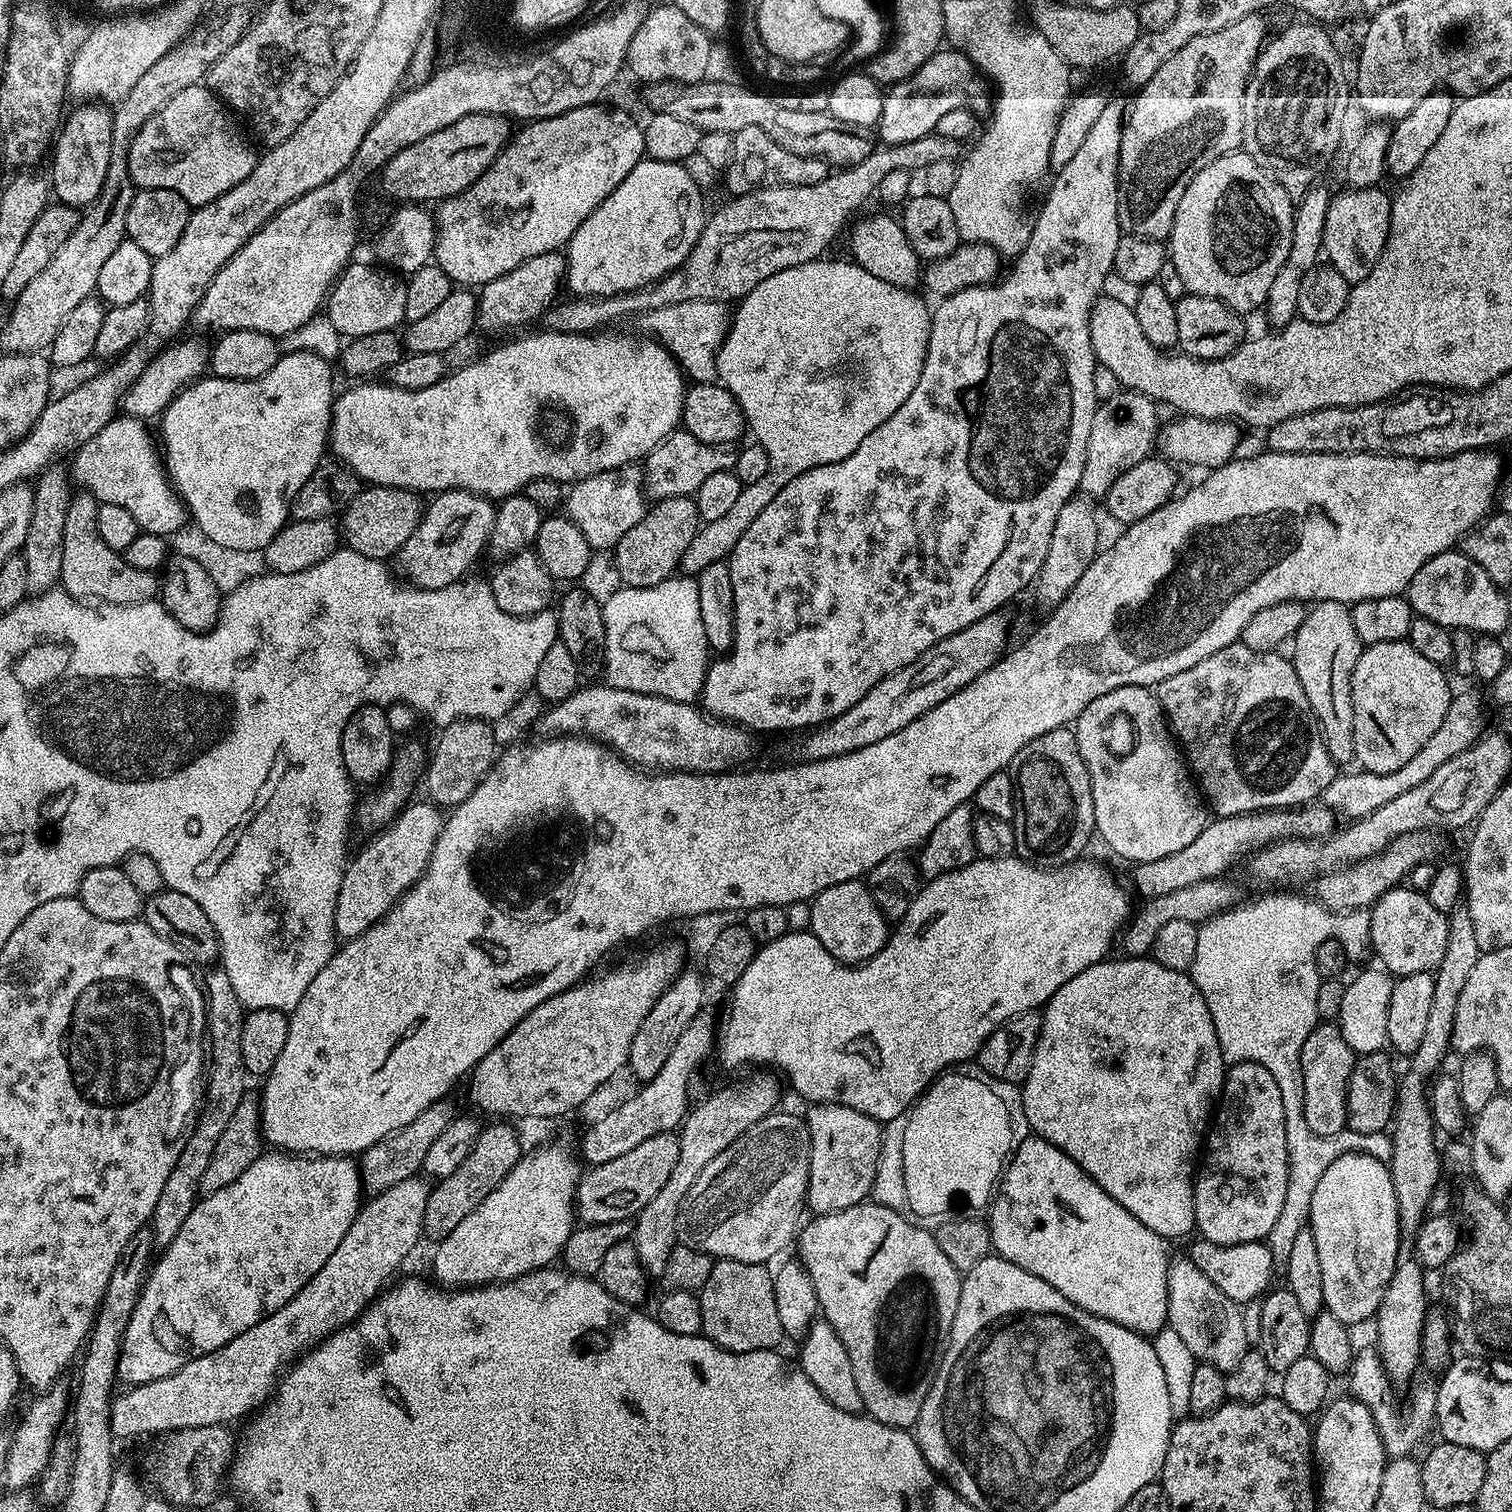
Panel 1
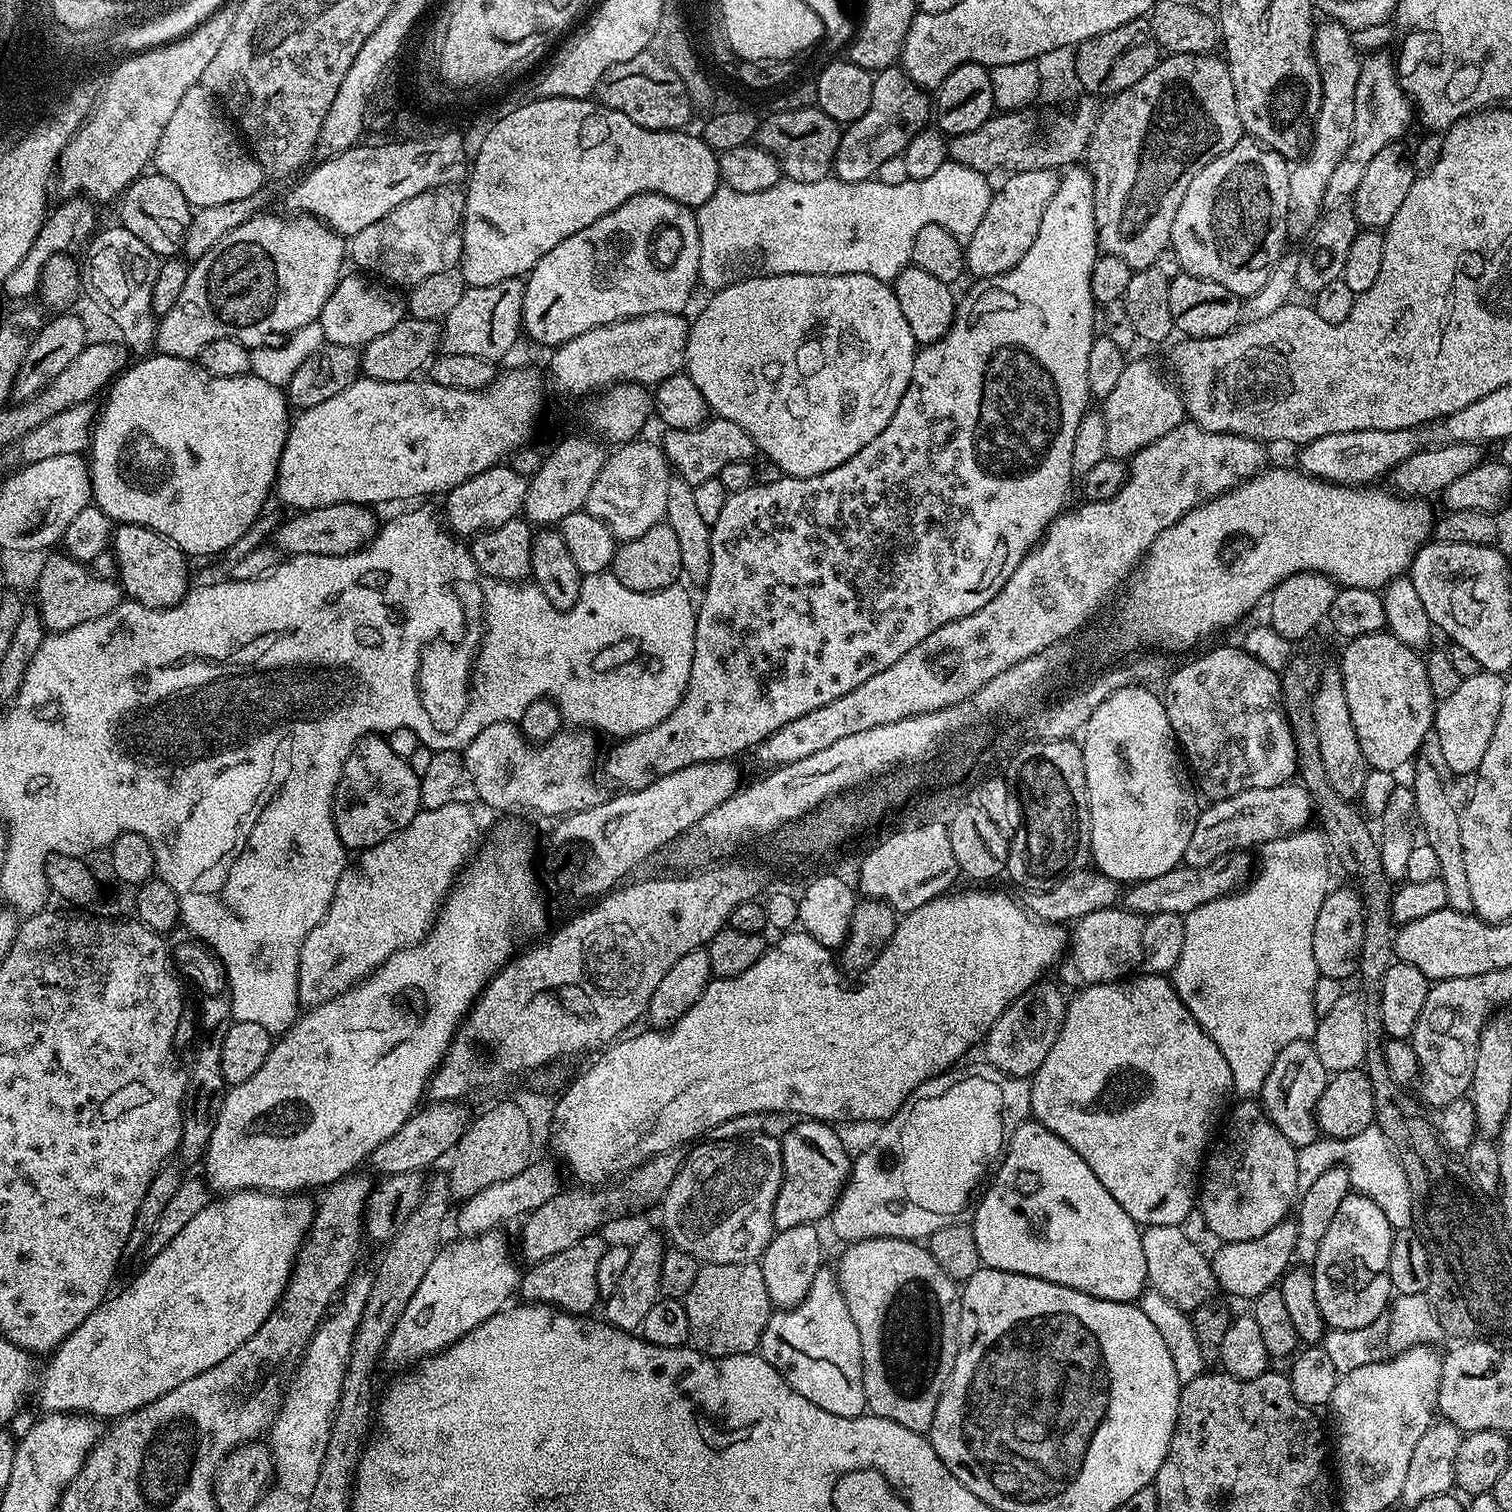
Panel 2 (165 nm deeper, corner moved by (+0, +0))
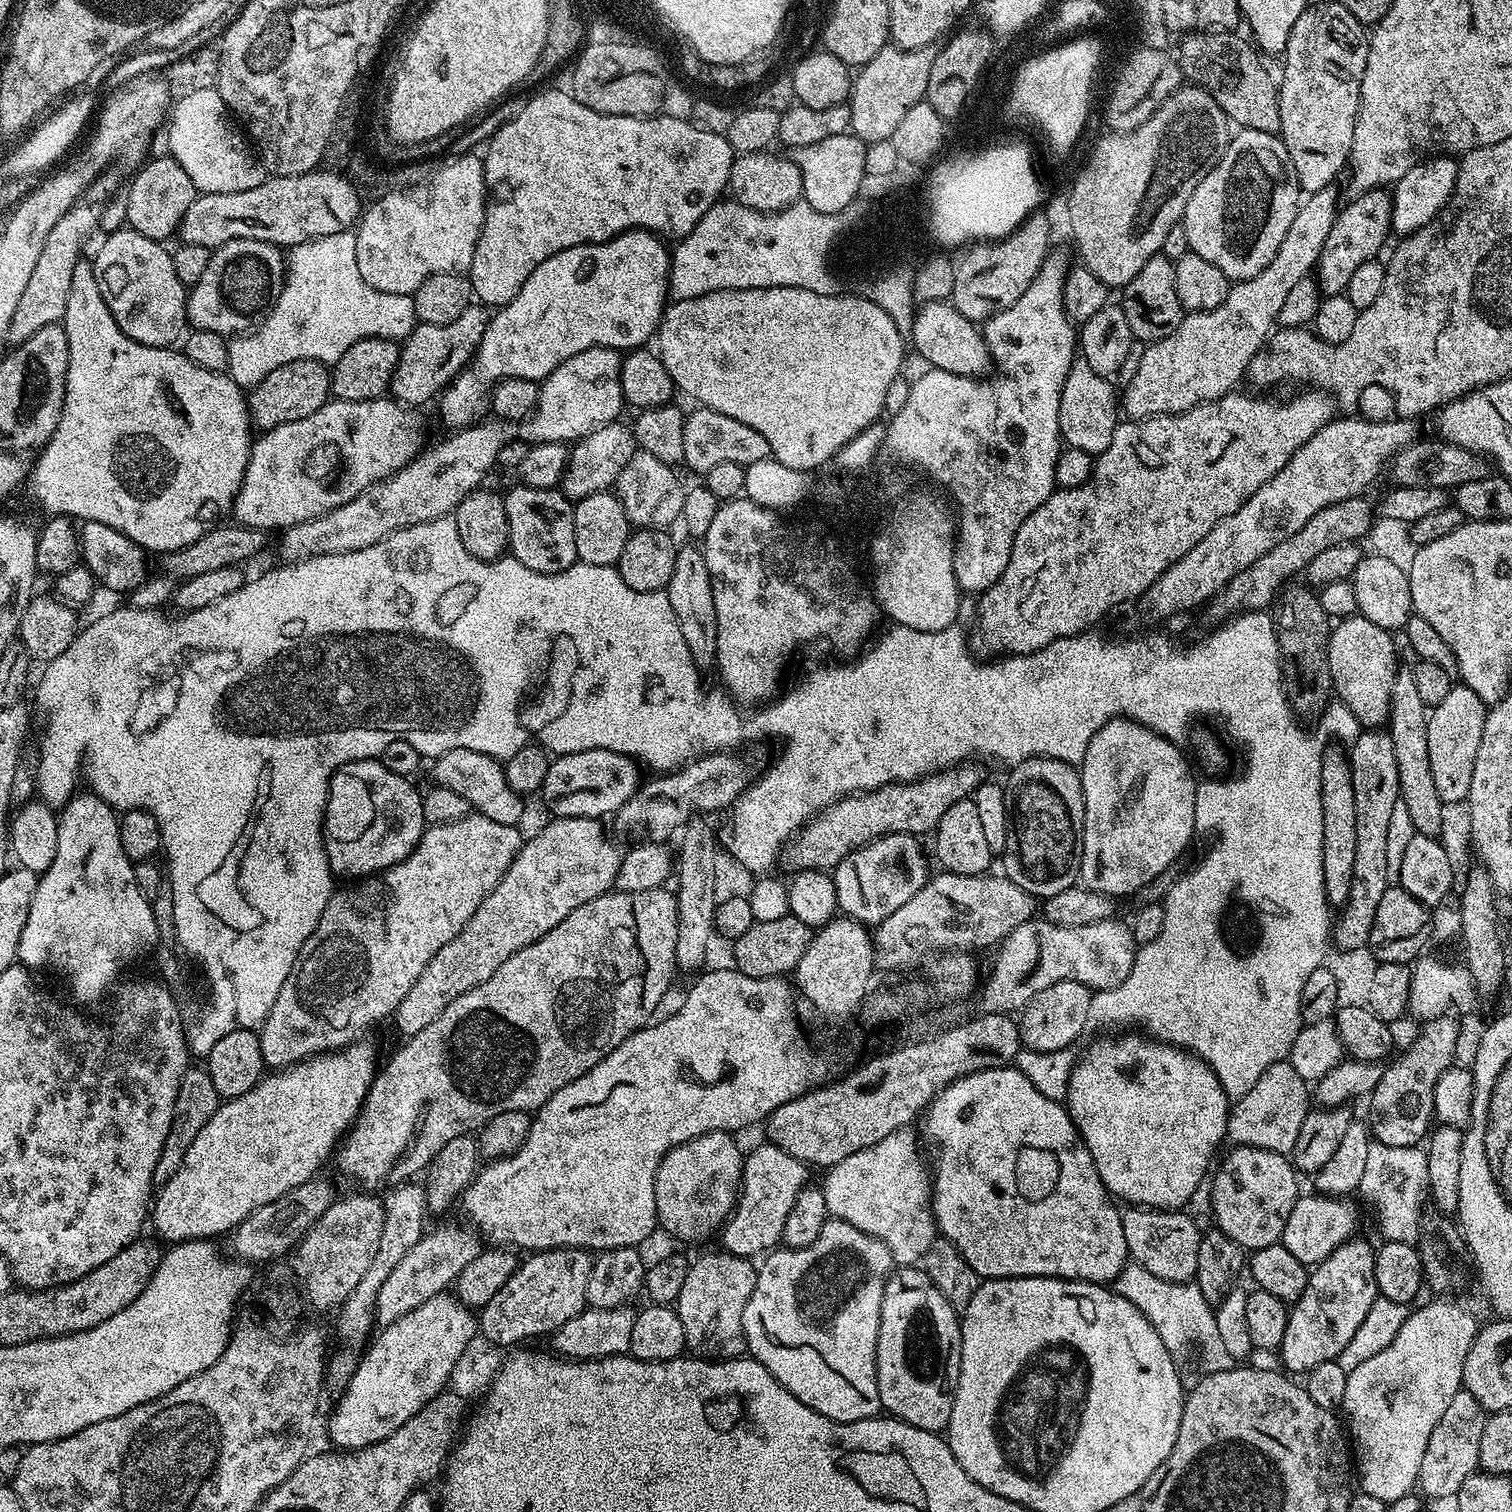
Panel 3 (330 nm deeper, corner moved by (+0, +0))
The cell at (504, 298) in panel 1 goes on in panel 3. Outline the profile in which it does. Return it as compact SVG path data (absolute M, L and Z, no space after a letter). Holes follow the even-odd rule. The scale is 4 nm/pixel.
M470 306L454 318L454 322L445 324L417 323L412 333L400 344L398 366L392 375L390 396L405 406L421 406L428 399L439 397L440 393L451 384L453 378L472 363L478 346L482 342L482 334L486 334L486 326L490 312L484 306Z

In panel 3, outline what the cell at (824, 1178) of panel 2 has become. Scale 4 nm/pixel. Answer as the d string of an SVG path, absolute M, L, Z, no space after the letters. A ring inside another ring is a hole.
M761 1142L752 1153L749 1151L744 1157L740 1198L736 1201L731 1216L724 1221L724 1227L718 1236L718 1240L724 1243L721 1244L723 1251L735 1256L756 1258L756 1255L759 1257L775 1249L784 1239L786 1218L790 1215L794 1202L798 1202L798 1194L809 1183L808 1172L809 1165L773 1144Z

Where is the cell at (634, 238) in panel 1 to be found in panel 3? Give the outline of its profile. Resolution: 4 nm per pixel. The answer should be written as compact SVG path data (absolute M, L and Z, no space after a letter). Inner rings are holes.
M631 228L630 231L618 234L614 239L607 240L601 244L570 246L566 250L562 250L558 254L546 258L546 262L542 262L542 266L538 266L534 270L534 274L530 274L530 278L526 278L522 290L518 290L516 297L489 319L486 326L486 334L482 334L482 342L478 346L475 356L472 357L472 363L467 364L453 378L451 384L440 393L438 403L440 403L441 422L448 427L448 430L459 430L483 421L490 408L492 389L496 387L499 381L509 380L510 378L526 378L527 380L535 380L537 382L542 381L554 370L558 370L558 366L562 366L562 362L566 358L574 358L574 354L582 354L582 350L590 350L591 348L614 348L617 350L643 349L647 345L644 343L647 340L649 343L655 337L660 326L660 320L664 317L664 309L669 303L668 271L671 268L672 258L669 245L661 237L657 236L655 232L647 232L645 228Z

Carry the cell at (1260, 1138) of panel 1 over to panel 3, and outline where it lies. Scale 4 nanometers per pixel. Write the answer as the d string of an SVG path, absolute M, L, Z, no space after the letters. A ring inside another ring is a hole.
M1238 1144L1227 1149L1224 1161L1215 1169L1212 1180L1212 1216L1216 1219L1215 1227L1228 1238L1233 1239L1242 1249L1255 1250L1265 1248L1271 1244L1281 1243L1283 1228L1286 1220L1294 1209L1296 1199L1301 1195L1302 1189L1296 1185L1298 1173L1289 1157L1282 1152L1262 1150L1254 1146Z

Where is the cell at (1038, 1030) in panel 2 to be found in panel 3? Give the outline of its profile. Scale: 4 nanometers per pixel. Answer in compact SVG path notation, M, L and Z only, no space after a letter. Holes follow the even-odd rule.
M1054 982L1054 986L1046 986L1046 990L1034 994L1018 1016L1023 1047L1032 1052L1072 1048L1088 1028L1092 993L1093 989L1082 986L1082 982Z

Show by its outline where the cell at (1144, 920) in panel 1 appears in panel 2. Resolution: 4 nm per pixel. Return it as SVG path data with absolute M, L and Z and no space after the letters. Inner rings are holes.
M1123 906L1094 910L1094 914L1086 914L1075 921L1067 949L1058 965L1059 983L1079 990L1089 988L1091 984L1108 984L1112 980L1125 979L1133 971L1131 968L1141 963L1140 935L1144 922L1145 917Z

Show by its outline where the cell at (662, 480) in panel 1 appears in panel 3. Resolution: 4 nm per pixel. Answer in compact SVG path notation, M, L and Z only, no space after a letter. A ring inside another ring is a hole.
M699 406L693 407L693 412L689 411L684 417L684 429L682 430L684 455L683 467L689 468L696 474L703 474L706 470L711 470L713 466L719 466L721 462L738 462L745 466L754 462L762 462L771 457L772 451L766 443L766 438L762 438L762 434L758 434L758 430L753 430L751 426L745 426L744 423L738 422L734 418L730 418L727 414L718 414L718 410L710 410Z

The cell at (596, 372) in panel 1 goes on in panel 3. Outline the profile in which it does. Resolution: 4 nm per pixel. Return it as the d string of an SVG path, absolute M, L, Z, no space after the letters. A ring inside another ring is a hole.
M332 398L317 412L310 414L310 418L302 418L298 422L286 422L286 426L274 426L267 429L263 434L257 435L246 466L246 474L242 478L242 486L238 490L236 501L232 503L231 515L234 517L235 523L245 524L247 528L263 528L265 530L277 528L277 530L283 530L298 526L302 522L310 522L338 506L346 506L346 502L350 502L350 498L358 498L358 494L362 494L362 490L374 486L377 480L385 480L387 476L392 476L398 470L402 470L411 460L420 455L426 441L424 441L424 420L416 412L419 411L415 407L405 406L400 401L391 398L359 400L358 402Z

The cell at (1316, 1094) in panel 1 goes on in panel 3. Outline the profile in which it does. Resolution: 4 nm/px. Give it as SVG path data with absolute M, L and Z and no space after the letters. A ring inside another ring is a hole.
M1287 1059L1274 1062L1274 1066L1267 1068L1262 1078L1258 1078L1258 1082L1254 1082L1254 1086L1250 1086L1250 1090L1246 1090L1246 1094L1231 1105L1227 1143L1290 1154L1294 1150L1294 1142L1298 1142L1302 1122L1306 1122L1309 1110L1309 1081L1304 1080L1302 1074L1298 1074L1298 1070L1294 1070L1294 1066Z

